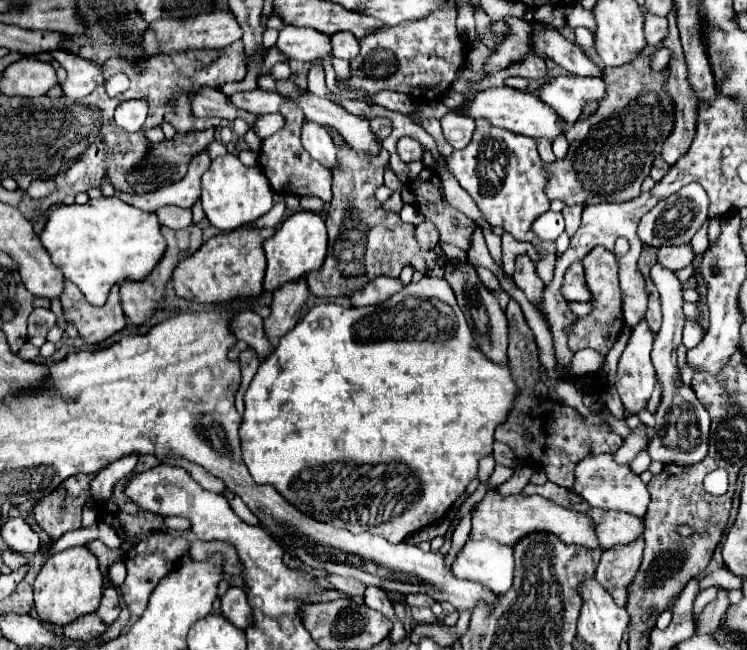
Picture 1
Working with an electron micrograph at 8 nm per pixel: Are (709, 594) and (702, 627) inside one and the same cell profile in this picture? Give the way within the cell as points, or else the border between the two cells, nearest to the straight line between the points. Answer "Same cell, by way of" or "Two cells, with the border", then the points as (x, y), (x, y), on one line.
Two cells, with the border (694, 618), (697, 615), (700, 615), (709, 603), (712, 603), (715, 600), (715, 597), (718, 593), (718, 588)

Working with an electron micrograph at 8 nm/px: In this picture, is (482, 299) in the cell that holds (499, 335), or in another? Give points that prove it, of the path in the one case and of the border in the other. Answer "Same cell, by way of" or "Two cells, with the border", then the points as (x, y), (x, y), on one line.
Same cell, by way of (491, 311)

